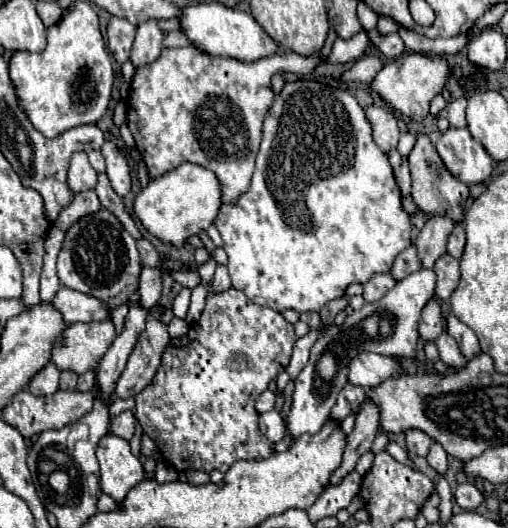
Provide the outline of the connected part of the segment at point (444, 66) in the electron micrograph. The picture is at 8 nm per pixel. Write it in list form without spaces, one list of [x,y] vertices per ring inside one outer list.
[[[404,53],[400,55],[396,61],[384,65],[378,75],[374,77],[372,89],[392,105],[392,109],[400,111],[402,115],[414,119],[414,121],[422,121],[428,115],[428,107],[430,101],[444,91],[446,83],[448,83],[448,75],[450,75],[450,63],[436,55],[436,57],[428,57],[422,53]]]

